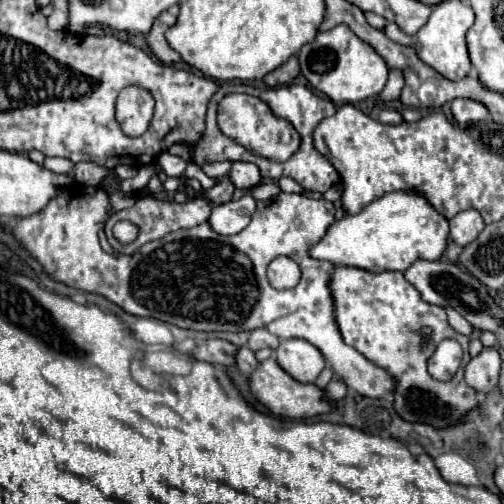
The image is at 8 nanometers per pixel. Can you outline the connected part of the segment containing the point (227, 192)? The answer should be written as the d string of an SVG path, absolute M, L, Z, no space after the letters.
M221 176L221 178L215 178L213 188L203 192L203 198L211 200L213 204L225 204L225 202L229 202L233 198L233 190L235 190L235 186L231 184L229 176Z

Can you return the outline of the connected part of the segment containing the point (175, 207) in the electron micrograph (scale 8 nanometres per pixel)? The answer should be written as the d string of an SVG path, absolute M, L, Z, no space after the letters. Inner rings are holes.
M141 194L141 196L135 200L135 206L131 206L131 208L127 208L127 210L121 210L119 214L111 216L111 218L105 222L105 236L107 236L107 240L109 240L109 244L111 244L113 250L117 250L119 254L131 254L131 252L135 252L137 248L141 248L143 244L147 244L147 242L151 242L151 240L159 240L159 238L163 238L163 236L169 234L169 232L177 232L177 230L183 230L183 228L193 228L193 226L199 226L199 224L207 222L207 220L209 220L209 214L211 214L211 204L209 204L207 200L203 200L203 198L195 198L193 202L177 204L177 202L163 202L163 200L157 200L157 198L153 198L151 194ZM117 220L131 220L133 224L139 226L139 236L137 236L137 240L135 240L131 246L123 246L123 244L119 244L119 242L113 238L111 228L113 228L113 224L115 224Z

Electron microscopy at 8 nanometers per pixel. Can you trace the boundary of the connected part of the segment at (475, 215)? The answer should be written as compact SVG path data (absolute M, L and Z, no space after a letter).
M465 210L449 220L449 238L459 246L467 246L479 236L483 228L485 224L481 214L477 210Z

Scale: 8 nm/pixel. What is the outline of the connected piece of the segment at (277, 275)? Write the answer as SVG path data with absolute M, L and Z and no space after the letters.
M277 256L269 266L267 266L267 278L273 288L285 290L295 286L301 280L301 268L297 262L293 262L287 256Z

